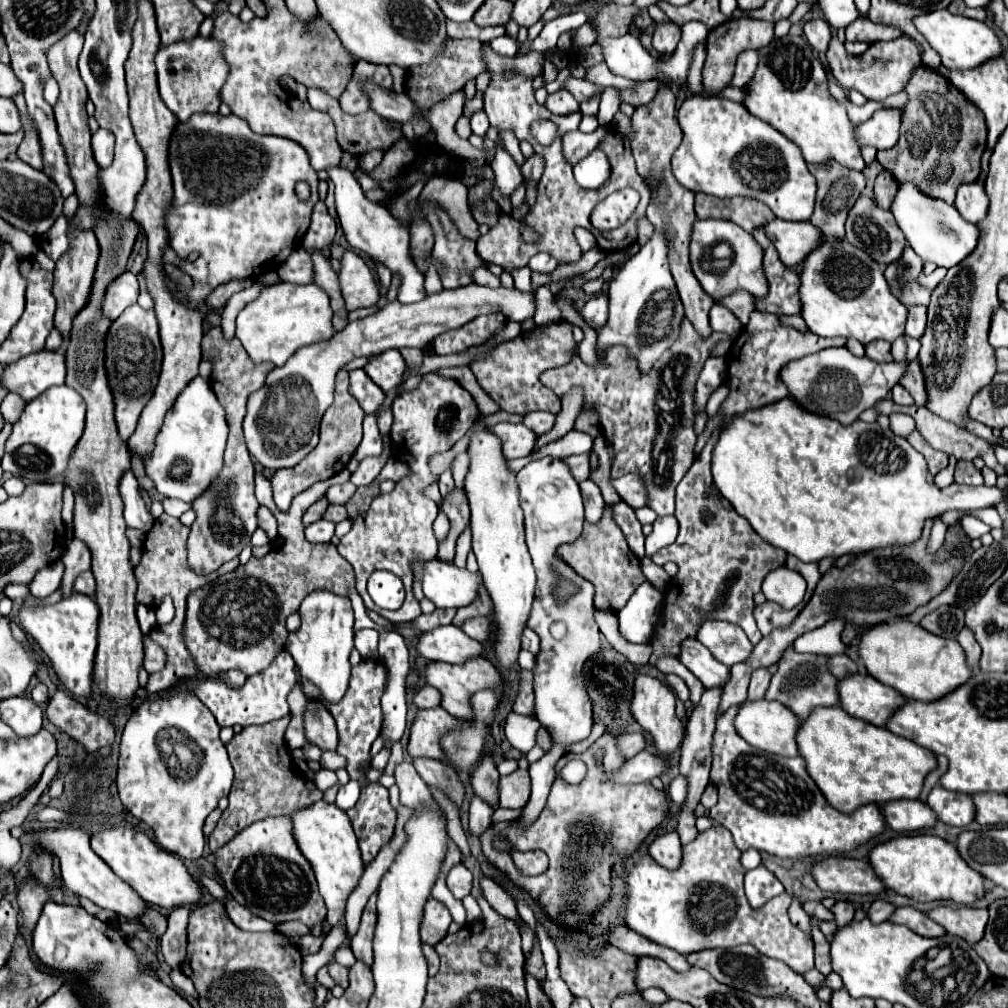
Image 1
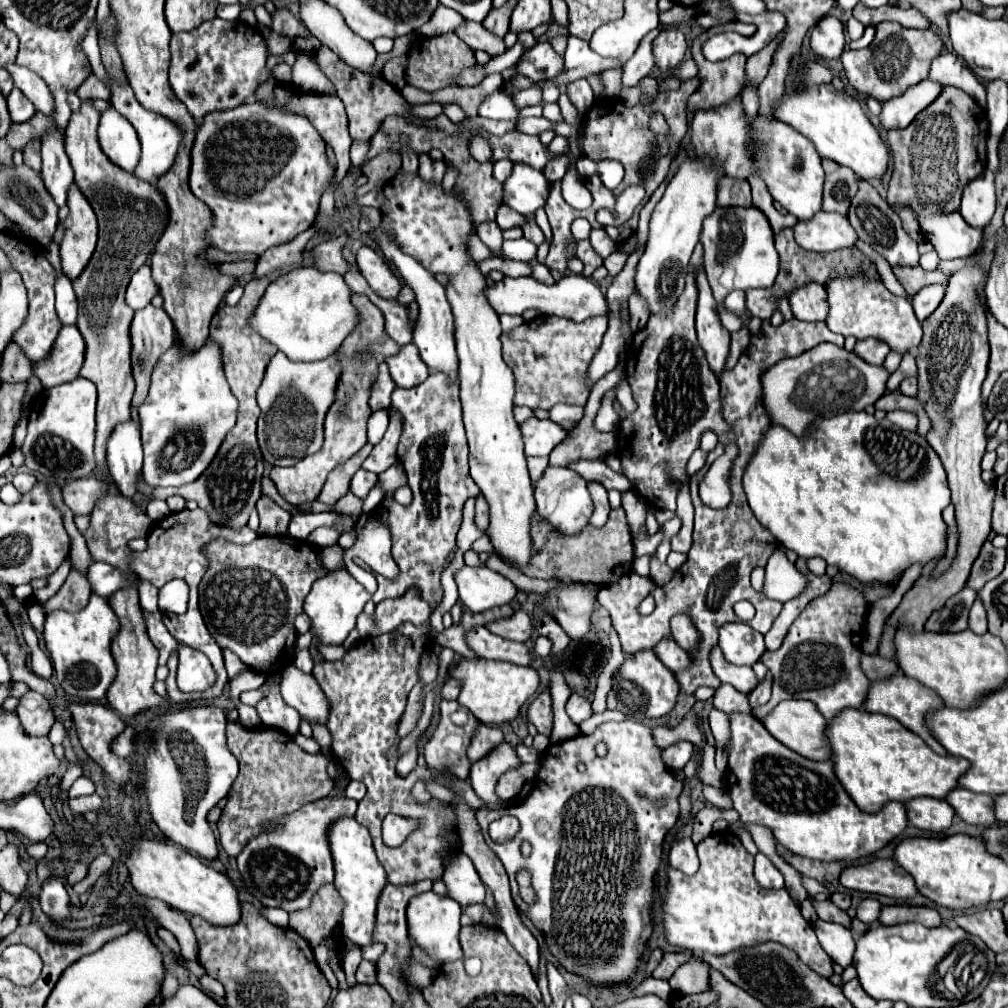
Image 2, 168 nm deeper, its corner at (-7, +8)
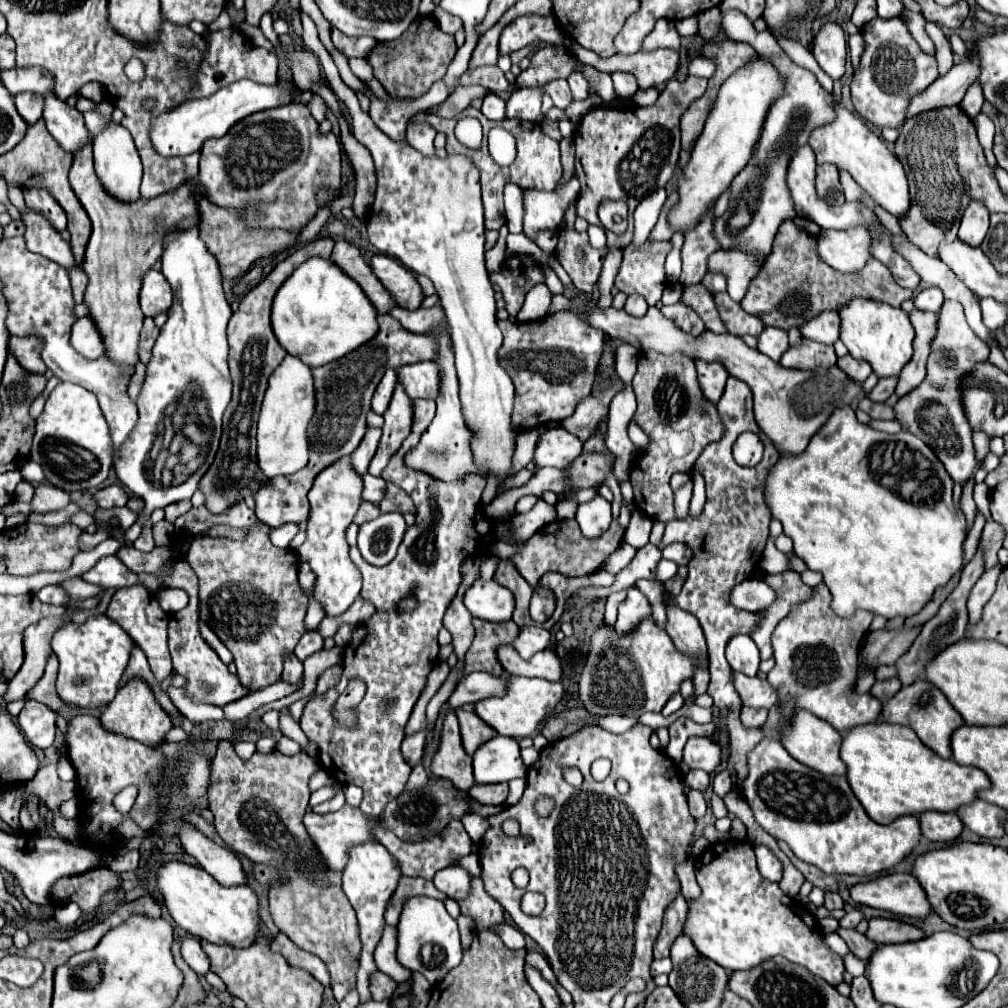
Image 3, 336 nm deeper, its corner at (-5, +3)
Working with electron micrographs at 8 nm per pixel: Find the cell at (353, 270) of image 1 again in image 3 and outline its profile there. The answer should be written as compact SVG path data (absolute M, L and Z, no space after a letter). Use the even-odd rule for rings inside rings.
M384 254L372 256L370 266L402 308L408 308L408 310L420 308L424 294L422 294L422 288L420 288L416 276L406 266L402 266L400 262L396 262L394 258L384 256Z

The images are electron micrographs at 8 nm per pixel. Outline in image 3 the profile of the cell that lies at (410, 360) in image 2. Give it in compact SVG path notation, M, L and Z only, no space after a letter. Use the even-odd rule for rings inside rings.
M418 362L402 366L398 370L398 376L410 398L436 400L440 390L440 370L436 362Z

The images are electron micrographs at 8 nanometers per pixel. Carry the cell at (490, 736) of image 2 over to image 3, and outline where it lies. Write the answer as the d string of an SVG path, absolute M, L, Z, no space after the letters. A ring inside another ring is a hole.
M464 704L458 710L454 710L460 722L460 732L462 732L462 742L468 754L474 754L474 750L484 744L486 740L490 740L496 732L494 728L490 728L482 718L478 718L474 704Z

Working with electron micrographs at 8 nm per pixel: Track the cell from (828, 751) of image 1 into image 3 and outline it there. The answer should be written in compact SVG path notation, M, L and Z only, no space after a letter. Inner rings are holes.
M888 722L848 730L840 758L848 766L848 780L856 798L878 824L890 824L900 816L918 816L928 810L956 812L960 806L974 802L980 790L990 788L990 778L980 768L958 766L954 760L944 760L930 752L912 728L892 726Z

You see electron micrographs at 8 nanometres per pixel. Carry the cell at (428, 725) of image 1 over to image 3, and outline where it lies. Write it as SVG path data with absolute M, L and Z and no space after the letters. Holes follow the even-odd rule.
M448 710L444 726L442 726L442 740L436 756L432 758L430 770L434 776L448 778L456 788L470 790L474 784L472 776L472 756L466 754L460 738L460 728L456 714Z

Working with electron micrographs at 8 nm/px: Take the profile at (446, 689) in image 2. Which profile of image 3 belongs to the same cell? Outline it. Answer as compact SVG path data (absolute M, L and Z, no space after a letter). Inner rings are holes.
M472 672L468 674L452 692L448 704L452 708L458 708L468 702L480 702L492 696L504 696L508 688L508 680L500 676L492 676L488 672Z

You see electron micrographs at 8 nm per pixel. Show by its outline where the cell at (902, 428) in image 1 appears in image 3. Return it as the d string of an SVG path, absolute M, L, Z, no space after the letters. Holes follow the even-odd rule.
M872 420L872 422L868 422L868 426L874 430L880 430L880 432L900 432L902 430L900 424L894 420Z

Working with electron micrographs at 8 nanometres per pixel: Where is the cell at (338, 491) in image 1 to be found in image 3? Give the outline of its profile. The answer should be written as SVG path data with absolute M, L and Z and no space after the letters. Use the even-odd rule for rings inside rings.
M366 474L364 476L364 492L362 492L362 498L368 500L368 502L380 504L382 498L384 498L384 494L386 494L386 482L382 478L376 478L376 476Z

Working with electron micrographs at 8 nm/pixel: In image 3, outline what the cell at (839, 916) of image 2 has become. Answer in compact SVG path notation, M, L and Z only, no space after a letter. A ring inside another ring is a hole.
M838 928L838 934L844 938L844 942L848 944L850 952L854 952L858 958L862 958L864 962L874 954L874 950L878 948L872 940L868 940L864 934L856 932L856 930L844 930L844 928Z

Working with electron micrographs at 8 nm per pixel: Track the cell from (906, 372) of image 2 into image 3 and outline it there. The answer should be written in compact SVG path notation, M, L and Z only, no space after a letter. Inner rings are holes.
M878 380L876 388L868 394L868 398L872 402L886 402L894 394L894 388L896 388L896 380Z

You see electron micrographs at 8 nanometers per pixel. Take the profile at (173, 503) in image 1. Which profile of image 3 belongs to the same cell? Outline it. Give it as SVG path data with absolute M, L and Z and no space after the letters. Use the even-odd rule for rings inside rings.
M184 500L184 502L176 502L176 504L170 504L166 506L166 520L168 522L174 522L178 516L182 516L184 512L188 512L192 508L192 502L190 500Z

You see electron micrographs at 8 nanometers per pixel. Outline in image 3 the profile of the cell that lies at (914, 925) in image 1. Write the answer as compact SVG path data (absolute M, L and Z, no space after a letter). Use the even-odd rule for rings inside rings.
M872 918L868 922L866 938L876 942L878 946L882 946L882 944L914 942L914 940L924 938L924 934L916 926L910 926L904 922L896 922L896 920L888 920L888 918Z

